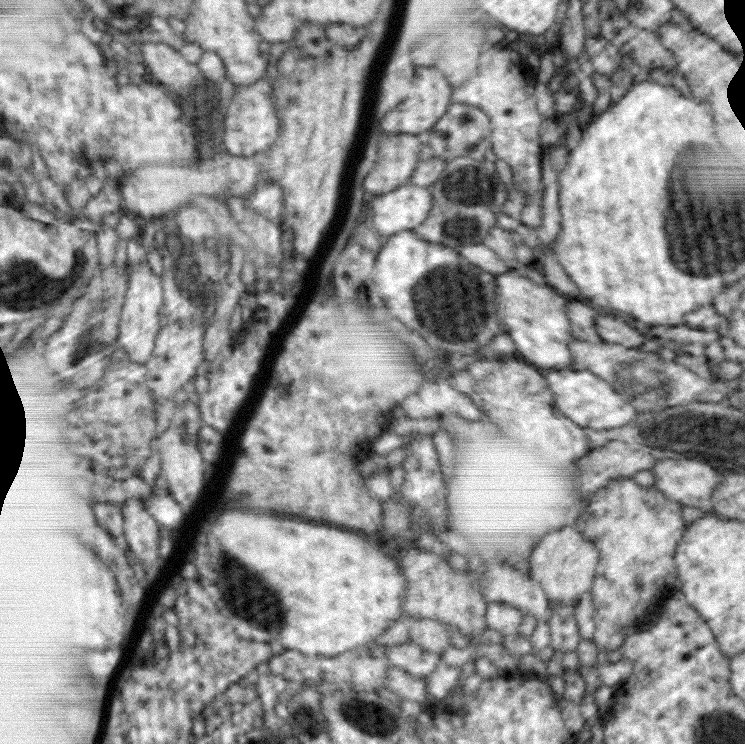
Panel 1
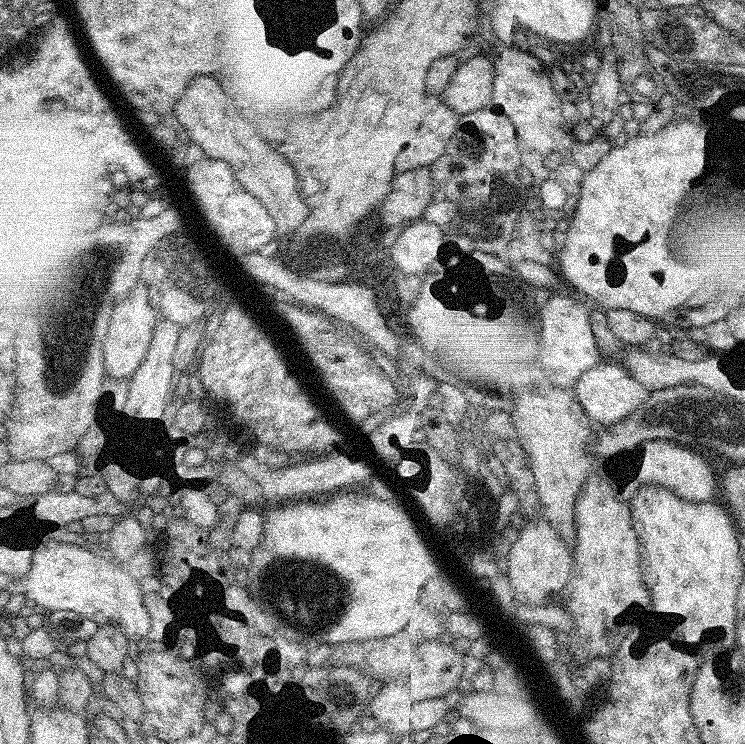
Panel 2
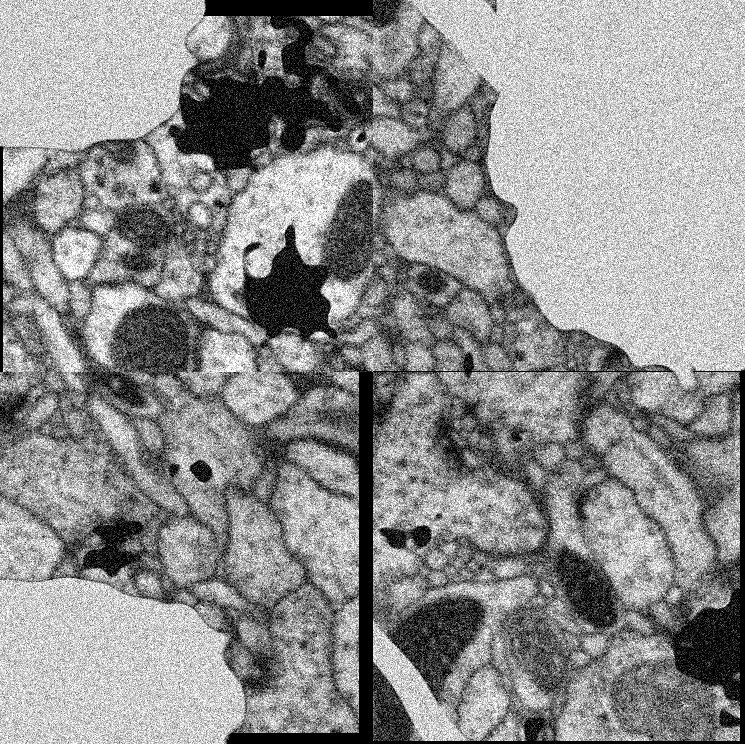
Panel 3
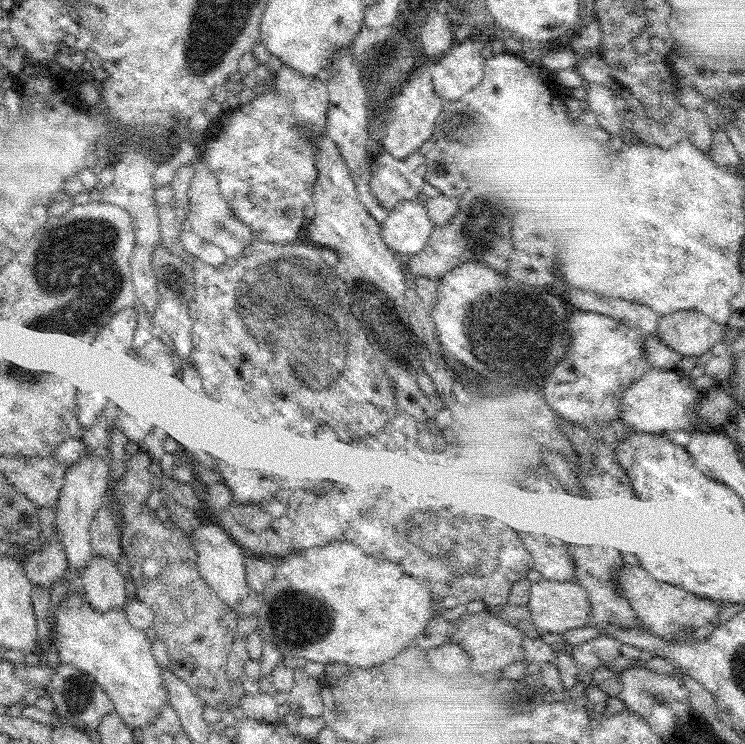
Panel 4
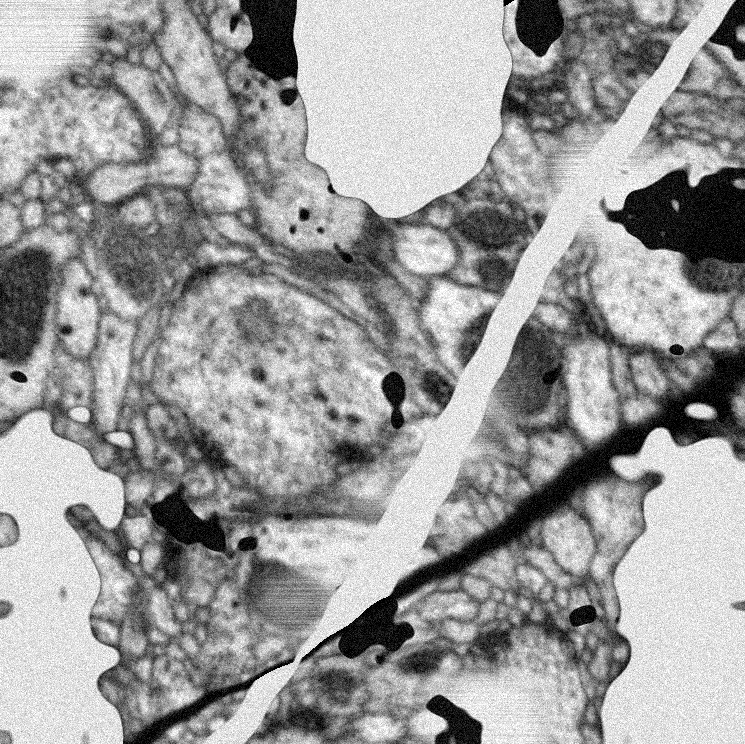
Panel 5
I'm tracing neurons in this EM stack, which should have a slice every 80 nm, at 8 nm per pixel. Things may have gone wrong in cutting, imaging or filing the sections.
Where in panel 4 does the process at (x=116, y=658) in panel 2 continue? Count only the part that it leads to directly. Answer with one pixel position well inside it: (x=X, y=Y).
(x=117, y=740)

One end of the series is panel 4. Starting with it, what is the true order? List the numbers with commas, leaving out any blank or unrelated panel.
4, 3, 2, 5, 1

